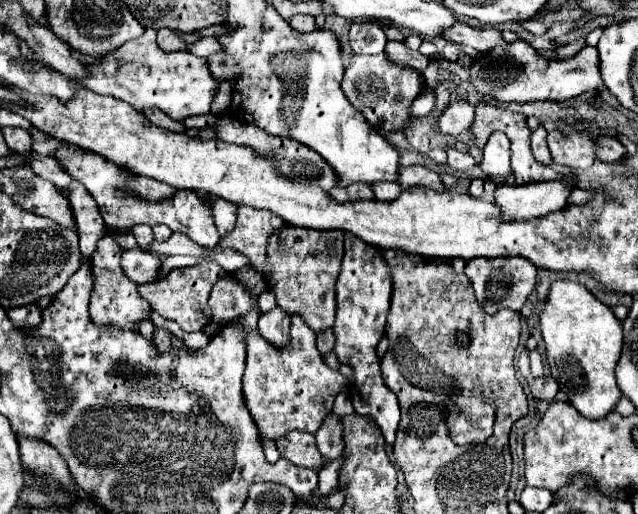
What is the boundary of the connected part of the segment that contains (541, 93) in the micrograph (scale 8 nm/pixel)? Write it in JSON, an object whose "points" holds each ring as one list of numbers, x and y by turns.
{"points":[[515,41,509,49,493,49,485,57,473,63,471,81,479,93,497,101,569,101,587,91,603,91,603,79,599,75,599,53,595,47,581,49,571,59,545,59,525,41]]}

